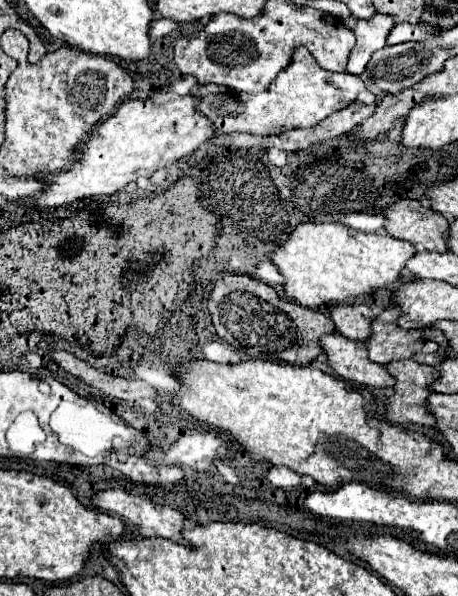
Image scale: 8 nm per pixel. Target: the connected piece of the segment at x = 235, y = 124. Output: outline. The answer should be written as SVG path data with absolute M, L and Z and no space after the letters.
M297 48L293 52L293 60L289 68L279 72L279 76L269 84L269 88L261 94L243 94L243 92L225 92L225 94L209 94L201 100L199 110L209 114L219 134L223 132L247 132L253 136L271 136L295 128L313 128L333 112L339 112L353 104L359 92L365 90L365 82L361 76L343 72L335 74L323 70L313 54L307 48Z

